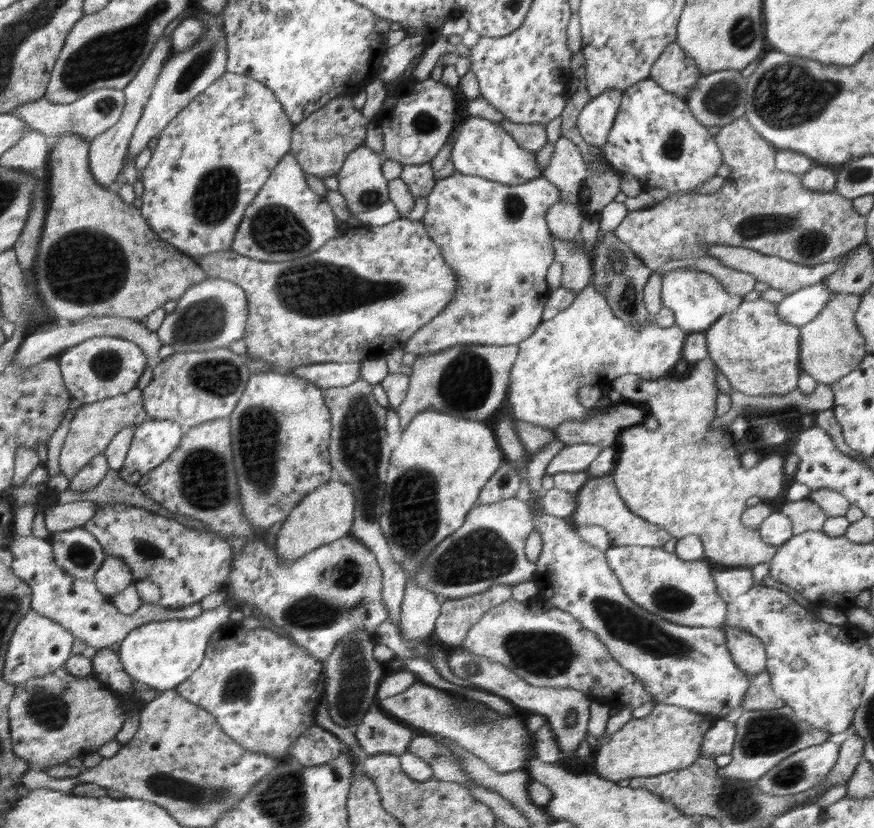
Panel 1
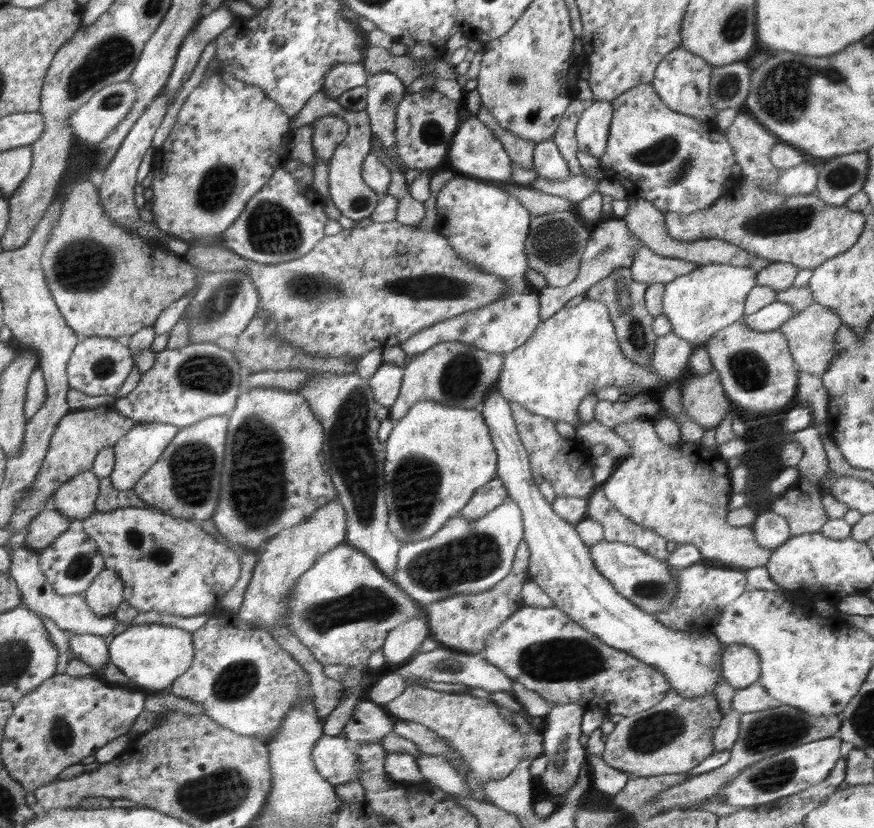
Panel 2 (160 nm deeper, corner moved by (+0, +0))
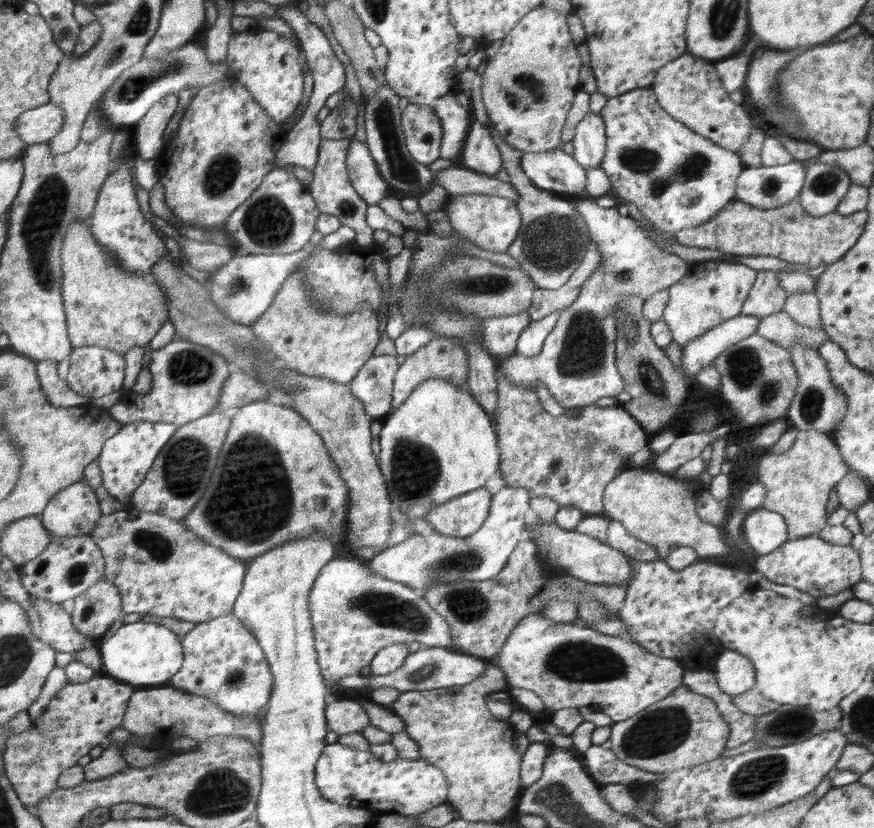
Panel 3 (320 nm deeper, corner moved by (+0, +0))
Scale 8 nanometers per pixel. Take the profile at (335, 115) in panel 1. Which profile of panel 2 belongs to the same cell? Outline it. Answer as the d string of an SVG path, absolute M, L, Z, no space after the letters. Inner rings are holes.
M327 115L315 119L312 123L314 133L312 135L313 152L326 164L331 160L333 152L347 135L349 121L336 115Z

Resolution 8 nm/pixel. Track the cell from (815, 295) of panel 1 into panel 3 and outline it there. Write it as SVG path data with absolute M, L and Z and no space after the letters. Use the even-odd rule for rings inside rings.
M740 314L731 318L730 320L722 322L717 327L709 330L698 338L694 338L689 343L683 345L682 353L682 373L690 381L690 378L697 378L698 373L706 367L713 365L714 361L718 359L718 356L723 353L723 350L732 346L736 342L740 342L745 338L748 338L751 334L755 334L755 330L761 321L762 316L752 316L746 314Z

